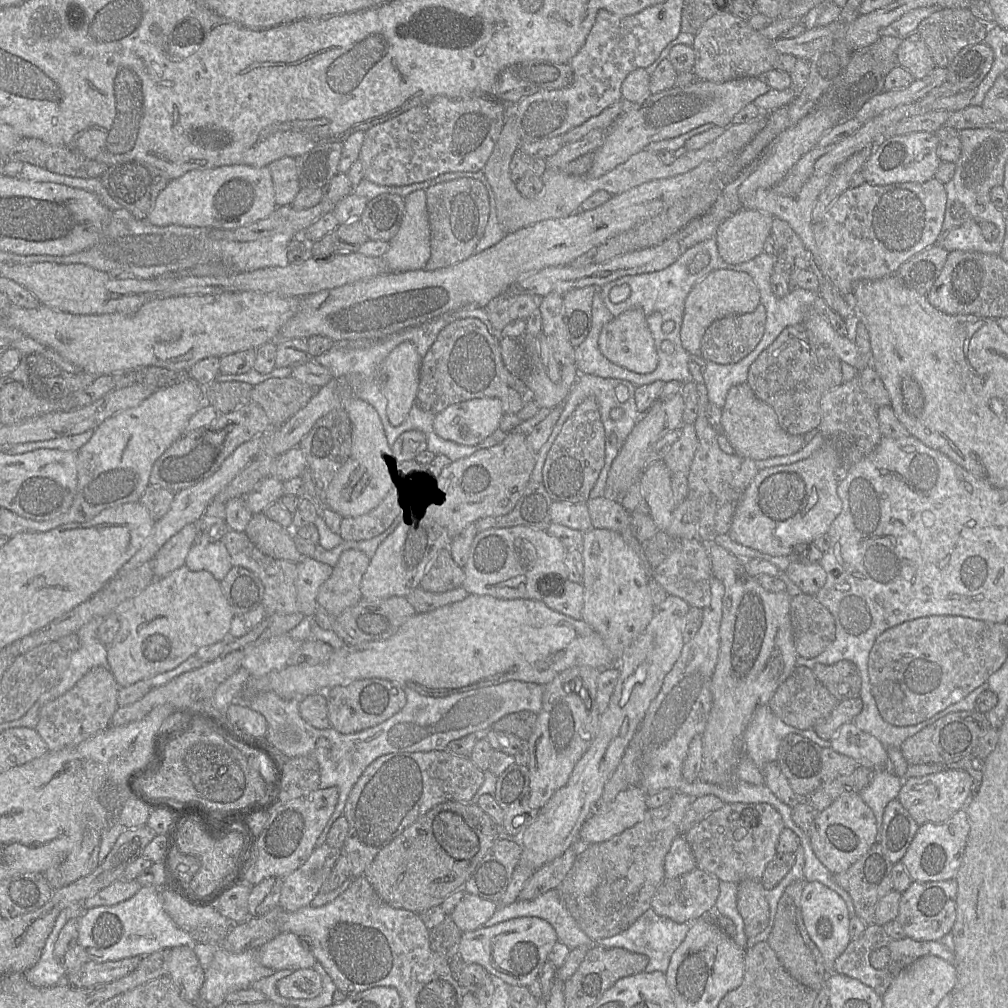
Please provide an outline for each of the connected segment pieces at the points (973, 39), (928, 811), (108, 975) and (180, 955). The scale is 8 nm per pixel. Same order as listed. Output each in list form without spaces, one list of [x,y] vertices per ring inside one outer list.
[[[945,8],[921,21],[917,32],[929,48],[935,65],[945,68],[962,49],[984,42],[988,27],[974,17],[968,8]]]
[[[952,769],[904,778],[897,799],[917,824],[922,825],[924,823],[943,823],[947,821],[958,810],[965,809],[973,794],[973,777],[963,769]]]
[[[134,956],[107,962],[89,960],[77,971],[67,973],[65,979],[70,985],[78,988],[112,982],[135,970],[141,959],[141,956]]]
[[[192,946],[170,949],[168,976],[178,988],[182,999],[193,1004],[198,1001],[205,975]]]

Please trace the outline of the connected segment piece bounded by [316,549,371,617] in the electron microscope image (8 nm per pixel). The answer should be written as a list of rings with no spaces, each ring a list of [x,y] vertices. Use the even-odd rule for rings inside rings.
[[[344,551],[331,576],[320,586],[317,604],[333,617],[362,600],[361,581],[371,559],[362,551]]]

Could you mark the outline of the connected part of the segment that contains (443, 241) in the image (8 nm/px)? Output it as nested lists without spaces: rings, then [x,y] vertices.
[[[463,177],[430,186],[425,194],[431,247],[425,269],[447,268],[472,256],[489,218],[489,196],[485,186],[477,179]]]

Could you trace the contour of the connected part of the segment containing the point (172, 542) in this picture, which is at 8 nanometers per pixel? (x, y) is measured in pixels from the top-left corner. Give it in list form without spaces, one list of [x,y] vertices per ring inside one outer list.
[[[187,524],[160,548],[152,560],[156,579],[165,577],[175,569],[185,565],[186,557],[194,544],[195,536],[195,524]]]

